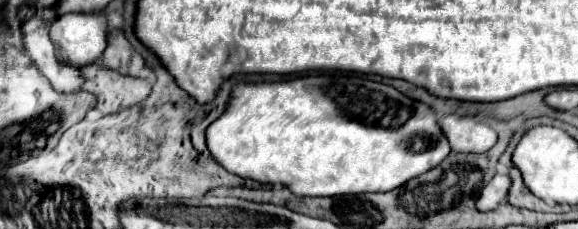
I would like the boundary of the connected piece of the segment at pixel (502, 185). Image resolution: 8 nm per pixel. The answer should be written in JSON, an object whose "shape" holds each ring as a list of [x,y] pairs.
{"shape":[[[497,173],[491,179],[491,183],[481,189],[479,199],[477,199],[477,209],[479,211],[491,211],[499,203],[505,203],[509,189],[511,189],[511,177],[507,173]]]}

